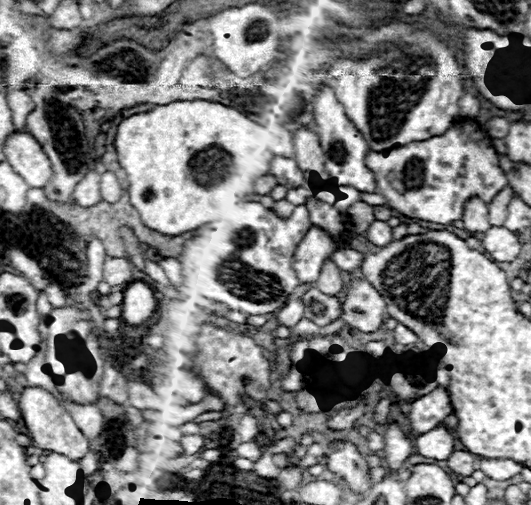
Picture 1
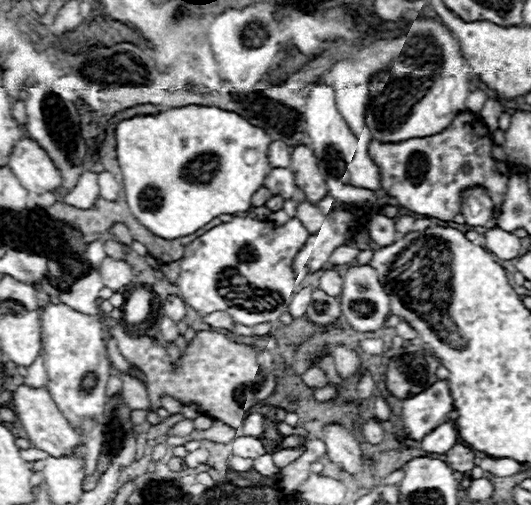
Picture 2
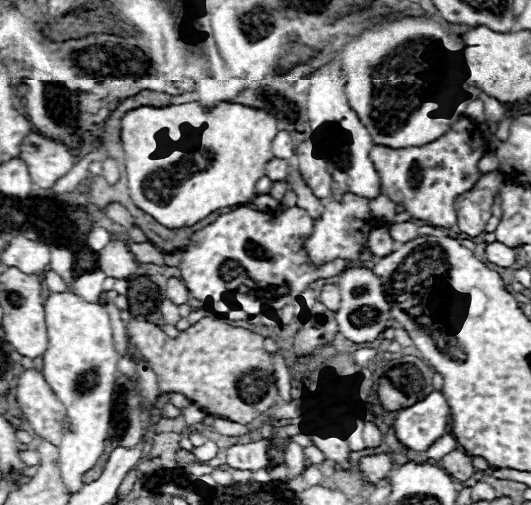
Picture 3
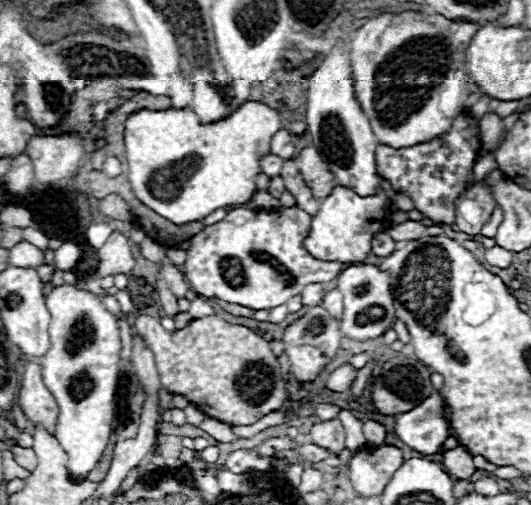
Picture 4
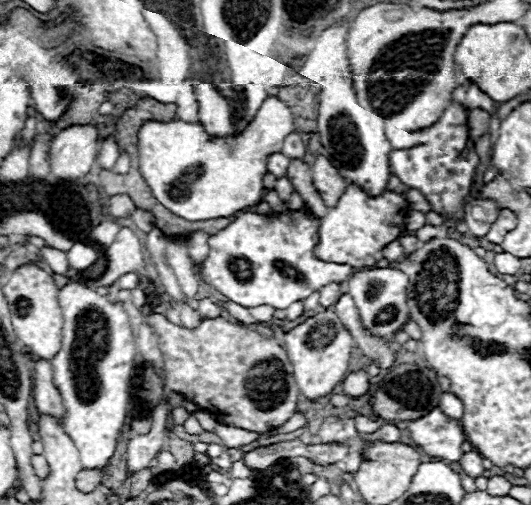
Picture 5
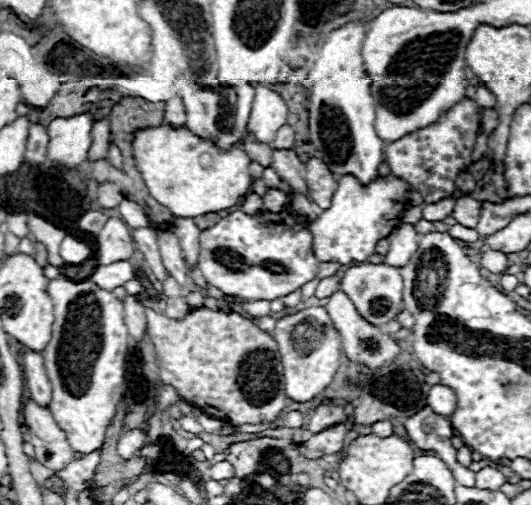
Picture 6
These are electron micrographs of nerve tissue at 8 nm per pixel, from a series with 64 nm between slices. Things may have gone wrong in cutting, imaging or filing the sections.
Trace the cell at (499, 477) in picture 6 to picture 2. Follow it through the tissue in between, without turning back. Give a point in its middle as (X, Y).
(482, 489)

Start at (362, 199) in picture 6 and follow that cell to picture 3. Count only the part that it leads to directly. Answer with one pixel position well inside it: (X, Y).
(343, 231)

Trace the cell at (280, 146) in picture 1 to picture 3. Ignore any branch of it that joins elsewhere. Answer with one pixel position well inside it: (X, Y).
(283, 148)

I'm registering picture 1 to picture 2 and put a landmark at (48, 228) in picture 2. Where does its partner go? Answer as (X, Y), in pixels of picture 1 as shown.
(49, 225)

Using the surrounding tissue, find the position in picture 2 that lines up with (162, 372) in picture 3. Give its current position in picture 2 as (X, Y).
(159, 380)

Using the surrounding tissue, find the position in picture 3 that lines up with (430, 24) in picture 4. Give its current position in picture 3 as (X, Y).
(430, 24)

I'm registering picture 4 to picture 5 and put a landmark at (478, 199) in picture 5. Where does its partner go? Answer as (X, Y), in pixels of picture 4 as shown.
(468, 195)

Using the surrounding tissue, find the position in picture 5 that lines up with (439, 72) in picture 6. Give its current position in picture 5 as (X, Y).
(429, 68)

